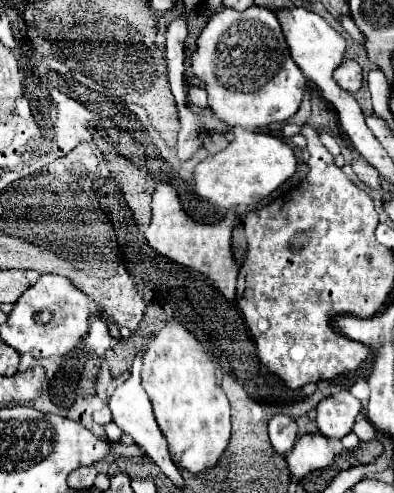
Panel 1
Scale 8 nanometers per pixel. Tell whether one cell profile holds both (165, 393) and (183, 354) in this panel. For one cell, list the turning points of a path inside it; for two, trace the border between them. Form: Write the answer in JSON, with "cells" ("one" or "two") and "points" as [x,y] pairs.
{"cells":"one","points":[[182,376]]}

